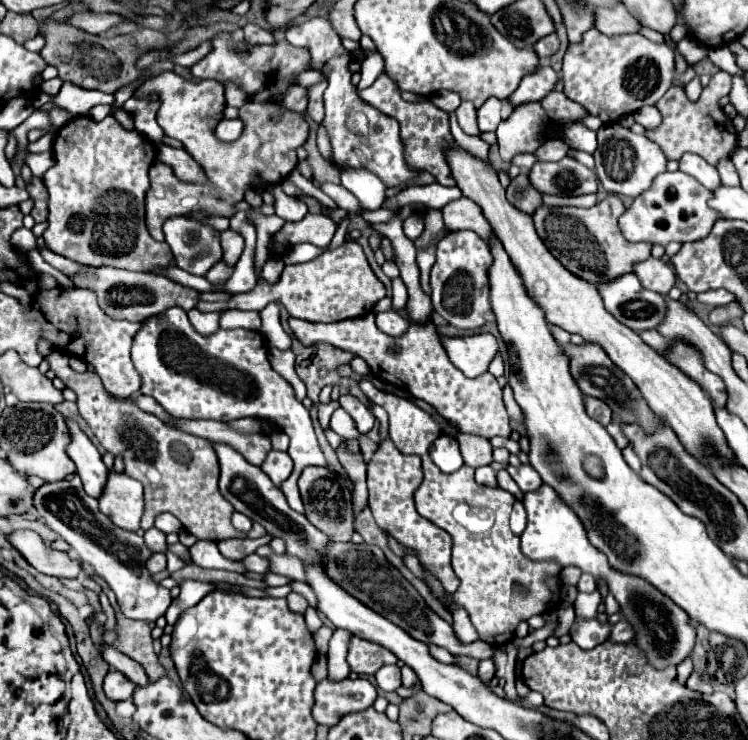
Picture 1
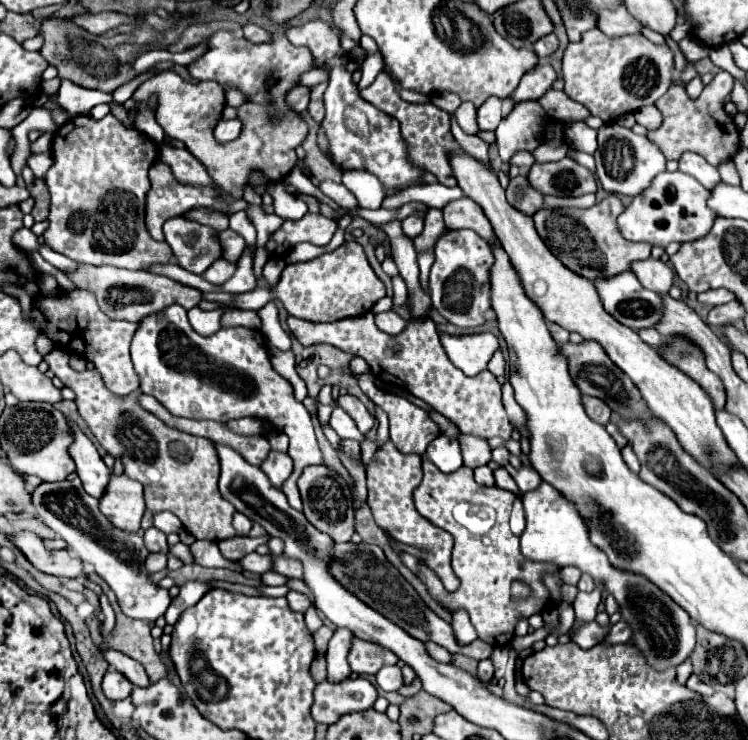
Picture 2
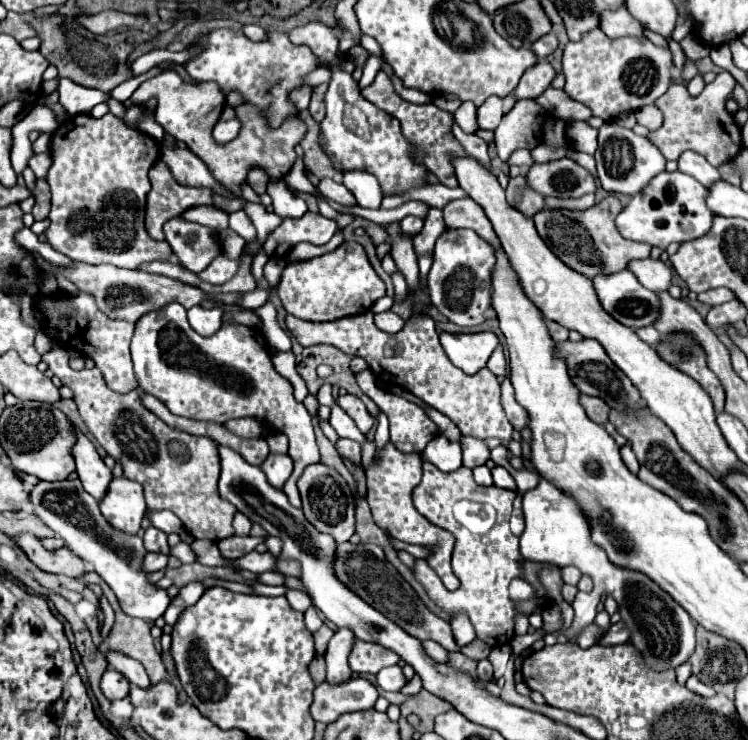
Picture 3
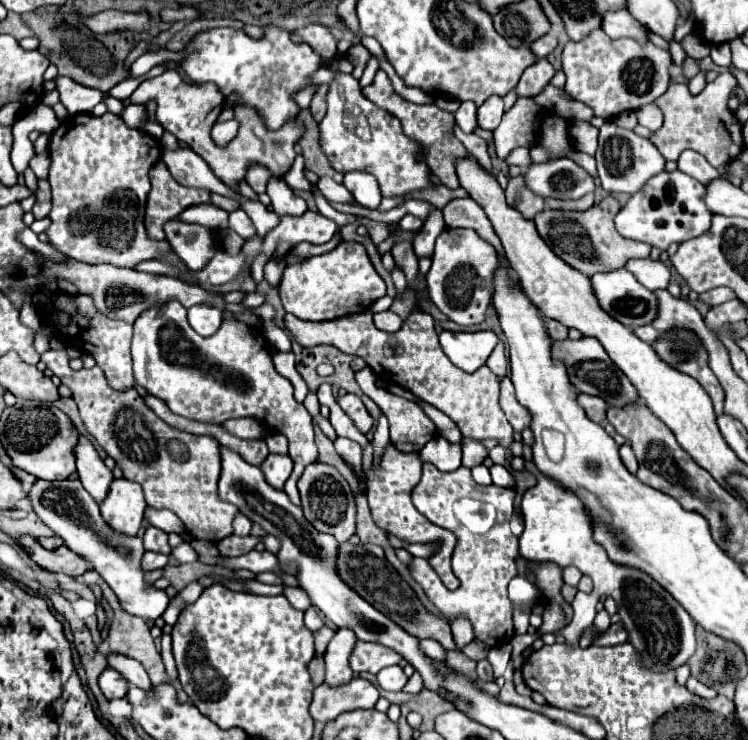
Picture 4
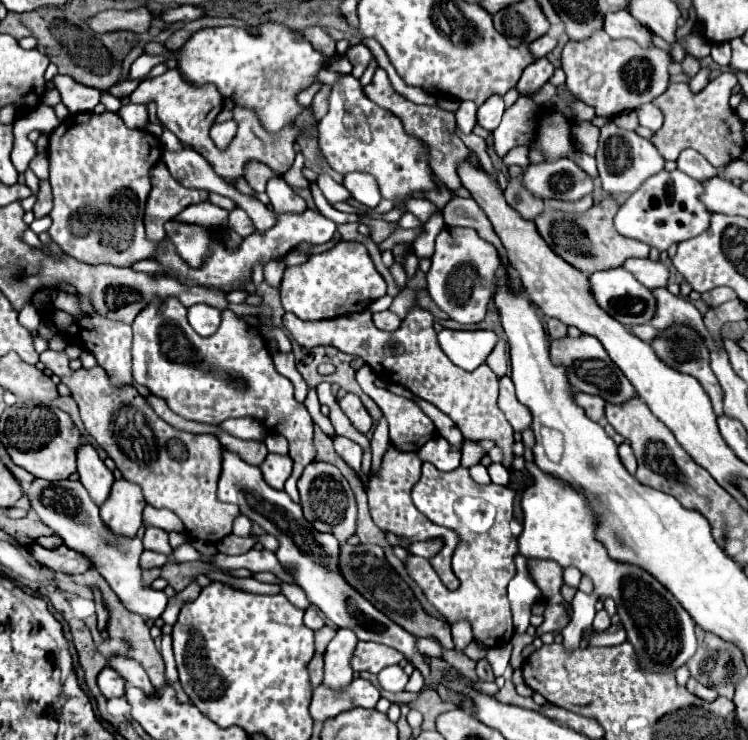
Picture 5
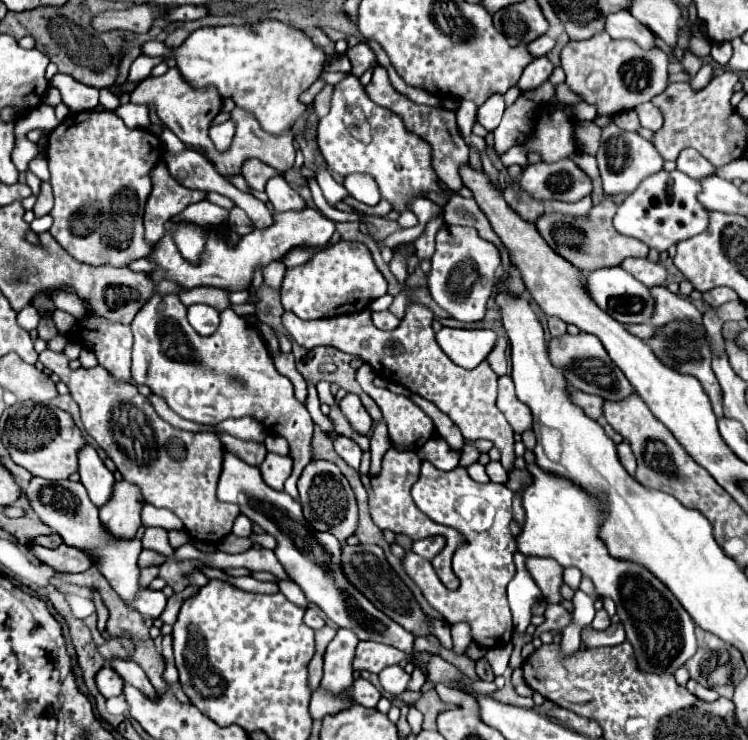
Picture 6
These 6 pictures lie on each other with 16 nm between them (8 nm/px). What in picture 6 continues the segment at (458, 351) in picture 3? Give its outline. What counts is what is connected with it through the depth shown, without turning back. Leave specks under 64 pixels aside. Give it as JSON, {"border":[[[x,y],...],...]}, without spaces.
{"border":[[[448,328],[436,332],[438,346],[462,368],[474,368],[494,348],[498,336],[494,330],[484,328]]]}

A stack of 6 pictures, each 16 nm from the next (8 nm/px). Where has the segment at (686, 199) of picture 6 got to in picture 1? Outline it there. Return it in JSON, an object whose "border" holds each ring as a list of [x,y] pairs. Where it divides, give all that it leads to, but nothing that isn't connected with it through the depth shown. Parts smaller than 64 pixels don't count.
{"border":[[[680,170],[662,172],[656,176],[648,192],[642,192],[634,198],[630,208],[626,208],[626,212],[620,216],[618,224],[630,242],[650,242],[660,246],[668,246],[670,242],[694,242],[708,236],[714,222],[720,218],[720,214],[708,206],[710,198],[712,192],[706,190],[696,178]]]}

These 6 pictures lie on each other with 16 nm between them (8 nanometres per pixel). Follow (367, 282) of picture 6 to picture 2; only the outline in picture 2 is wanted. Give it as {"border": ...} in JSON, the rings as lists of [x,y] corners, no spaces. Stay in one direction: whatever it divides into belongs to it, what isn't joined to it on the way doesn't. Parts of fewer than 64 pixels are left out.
{"border":[[[344,242],[332,252],[300,264],[288,264],[276,286],[256,286],[256,290],[238,294],[234,306],[242,310],[258,310],[266,302],[278,298],[288,314],[308,322],[334,322],[348,316],[360,316],[368,312],[376,300],[386,296],[384,282],[372,270],[364,248],[356,242]]]}

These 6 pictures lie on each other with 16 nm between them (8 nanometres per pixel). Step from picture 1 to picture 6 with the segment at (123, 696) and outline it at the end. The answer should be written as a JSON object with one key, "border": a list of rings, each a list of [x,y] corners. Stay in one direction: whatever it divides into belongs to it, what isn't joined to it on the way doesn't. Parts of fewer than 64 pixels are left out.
{"border":[[[104,666],[96,672],[96,686],[104,698],[112,698],[112,696],[122,694],[124,680],[118,676],[118,672],[114,668]]]}

